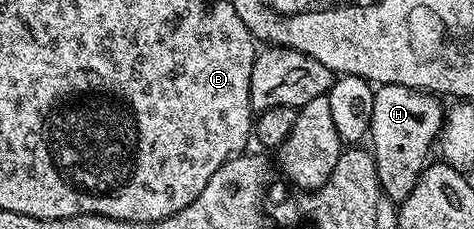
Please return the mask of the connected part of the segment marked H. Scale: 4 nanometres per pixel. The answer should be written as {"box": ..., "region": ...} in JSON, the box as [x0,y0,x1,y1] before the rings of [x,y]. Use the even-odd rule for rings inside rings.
{"box":[368,83,443,205],"region":[[[390,83],[374,90],[368,138],[373,139],[371,154],[377,166],[377,183],[381,186],[381,194],[394,205],[400,205],[411,189],[415,189],[417,178],[427,166],[425,157],[429,147],[431,151],[437,136],[441,134],[443,107],[436,101],[432,94]]]}

